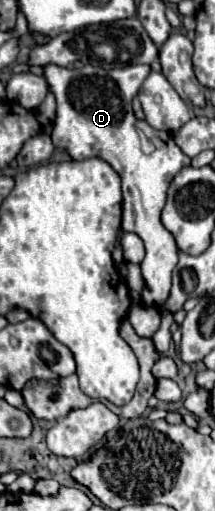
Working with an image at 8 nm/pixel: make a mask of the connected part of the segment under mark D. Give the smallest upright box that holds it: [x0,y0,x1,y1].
[44,65,190,353]

